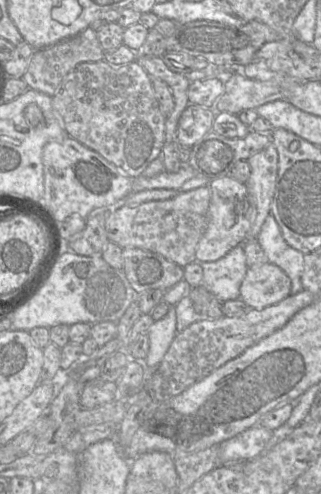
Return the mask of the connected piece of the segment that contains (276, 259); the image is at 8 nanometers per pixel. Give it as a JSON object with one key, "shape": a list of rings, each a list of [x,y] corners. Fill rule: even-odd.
{"shape":[[[271,214],[265,219],[256,240],[263,249],[267,261],[278,266],[289,277],[290,294],[304,290],[301,284],[304,254],[285,242],[280,227]]]}

